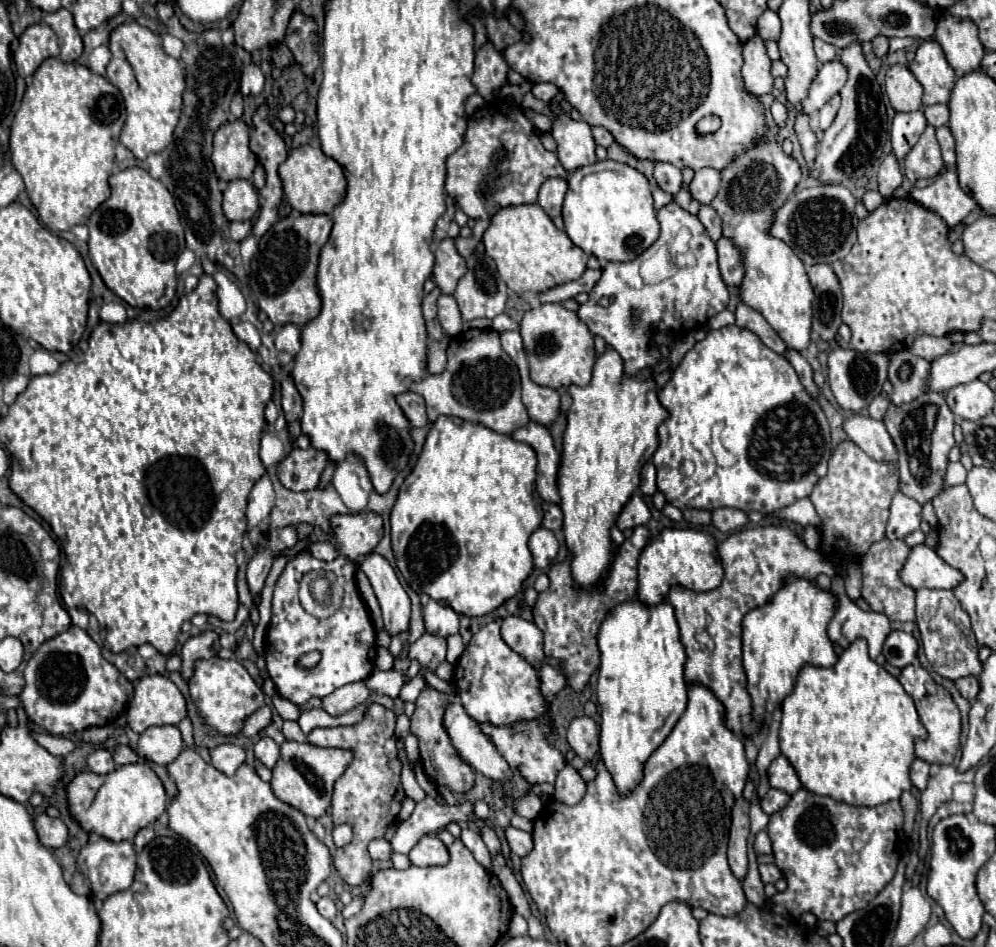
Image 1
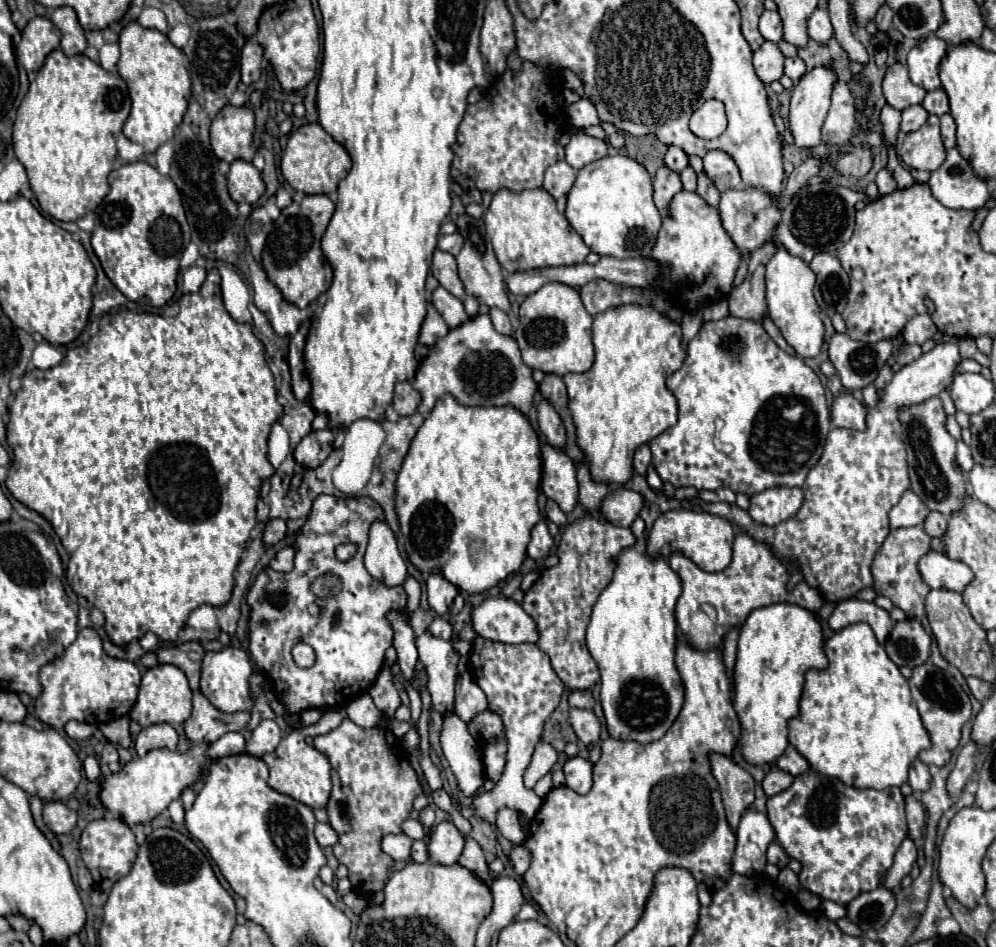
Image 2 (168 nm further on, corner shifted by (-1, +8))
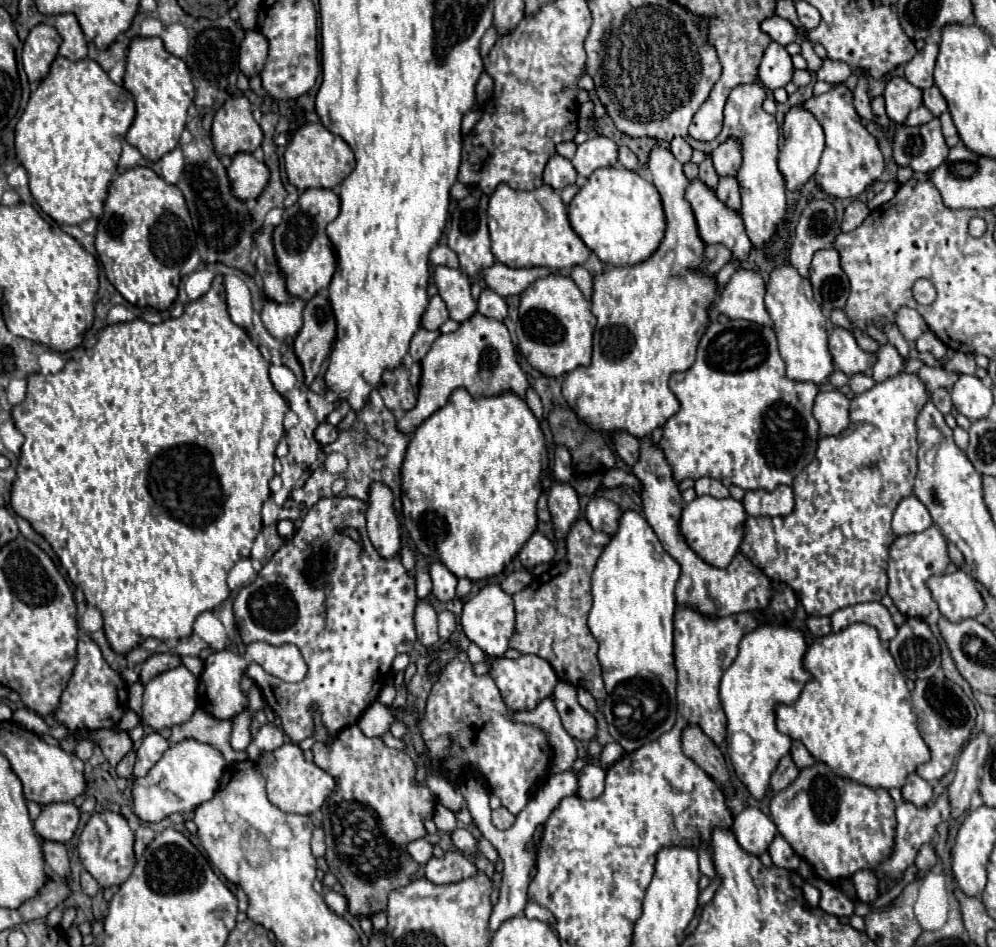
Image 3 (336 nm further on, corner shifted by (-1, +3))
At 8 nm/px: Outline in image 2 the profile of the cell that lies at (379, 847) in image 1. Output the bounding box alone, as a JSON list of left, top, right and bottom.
[382,833,412,861]

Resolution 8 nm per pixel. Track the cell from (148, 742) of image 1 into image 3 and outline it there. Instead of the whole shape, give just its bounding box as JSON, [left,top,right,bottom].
[134,732,168,776]

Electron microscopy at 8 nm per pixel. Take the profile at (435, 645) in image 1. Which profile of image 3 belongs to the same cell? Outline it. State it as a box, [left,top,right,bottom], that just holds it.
[438,610,456,640]

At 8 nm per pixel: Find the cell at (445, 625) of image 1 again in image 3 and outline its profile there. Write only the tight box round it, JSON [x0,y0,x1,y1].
[430,560,458,602]

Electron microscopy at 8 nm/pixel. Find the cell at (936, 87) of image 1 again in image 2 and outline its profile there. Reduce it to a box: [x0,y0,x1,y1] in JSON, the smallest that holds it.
[908,35,948,91]

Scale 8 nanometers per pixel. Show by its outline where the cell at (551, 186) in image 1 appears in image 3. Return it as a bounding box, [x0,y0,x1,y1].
[544,154,578,190]

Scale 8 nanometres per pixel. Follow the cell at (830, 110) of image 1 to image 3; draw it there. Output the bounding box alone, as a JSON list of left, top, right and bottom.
[802,84,884,198]

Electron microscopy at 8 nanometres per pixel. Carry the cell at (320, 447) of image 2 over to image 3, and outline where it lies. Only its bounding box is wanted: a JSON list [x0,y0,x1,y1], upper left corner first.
[316,422,338,444]

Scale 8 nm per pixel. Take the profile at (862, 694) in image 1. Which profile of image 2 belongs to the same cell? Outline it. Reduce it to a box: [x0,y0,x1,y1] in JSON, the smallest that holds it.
[788,623,930,789]

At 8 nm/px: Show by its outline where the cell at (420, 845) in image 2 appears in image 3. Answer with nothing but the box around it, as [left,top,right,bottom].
[424,852,478,884]

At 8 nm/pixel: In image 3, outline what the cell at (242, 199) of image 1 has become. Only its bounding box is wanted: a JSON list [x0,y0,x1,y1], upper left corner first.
[228,152,270,200]

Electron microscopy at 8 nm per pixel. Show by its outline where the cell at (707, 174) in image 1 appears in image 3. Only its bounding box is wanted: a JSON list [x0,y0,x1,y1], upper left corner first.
[712,138,742,176]

